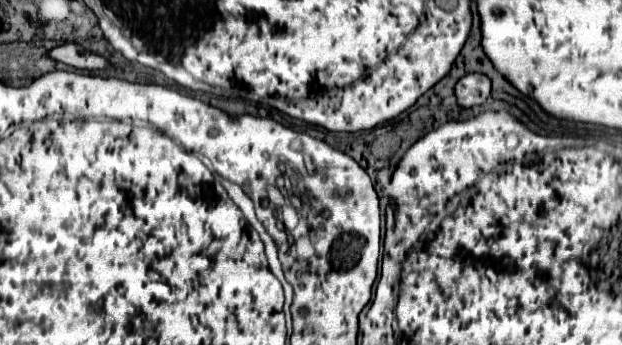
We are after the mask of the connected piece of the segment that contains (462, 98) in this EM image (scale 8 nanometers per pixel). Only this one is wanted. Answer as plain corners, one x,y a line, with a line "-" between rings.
473,72
463,76
455,86
457,102
463,108
471,108
475,104
483,104
491,96
491,80
485,74

